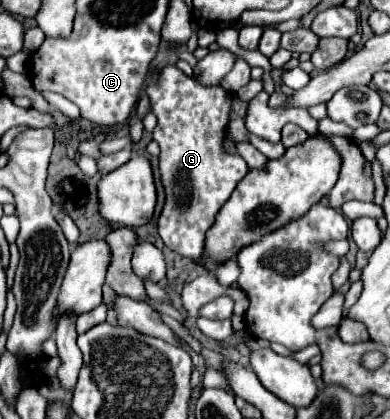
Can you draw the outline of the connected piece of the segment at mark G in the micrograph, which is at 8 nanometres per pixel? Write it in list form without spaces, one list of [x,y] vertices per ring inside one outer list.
[[[166,66],[158,82],[152,82],[146,86],[146,94],[150,98],[150,112],[156,114],[158,118],[158,124],[152,136],[160,146],[160,178],[162,178],[164,194],[166,194],[166,202],[158,218],[158,234],[170,250],[198,262],[204,252],[206,230],[214,224],[214,216],[230,198],[236,184],[248,174],[248,166],[244,158],[238,152],[230,154],[224,148],[234,94],[226,92],[220,86],[204,86],[192,76],[186,76],[176,66]]]

